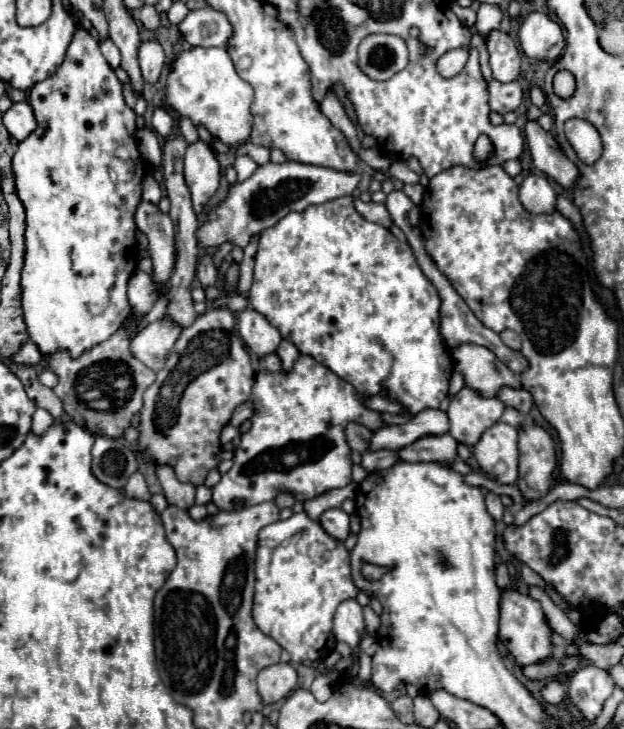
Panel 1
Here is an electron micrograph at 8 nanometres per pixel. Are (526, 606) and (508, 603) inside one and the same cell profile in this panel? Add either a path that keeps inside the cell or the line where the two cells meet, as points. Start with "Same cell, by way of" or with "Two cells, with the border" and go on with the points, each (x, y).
Same cell, by way of (513, 597)

